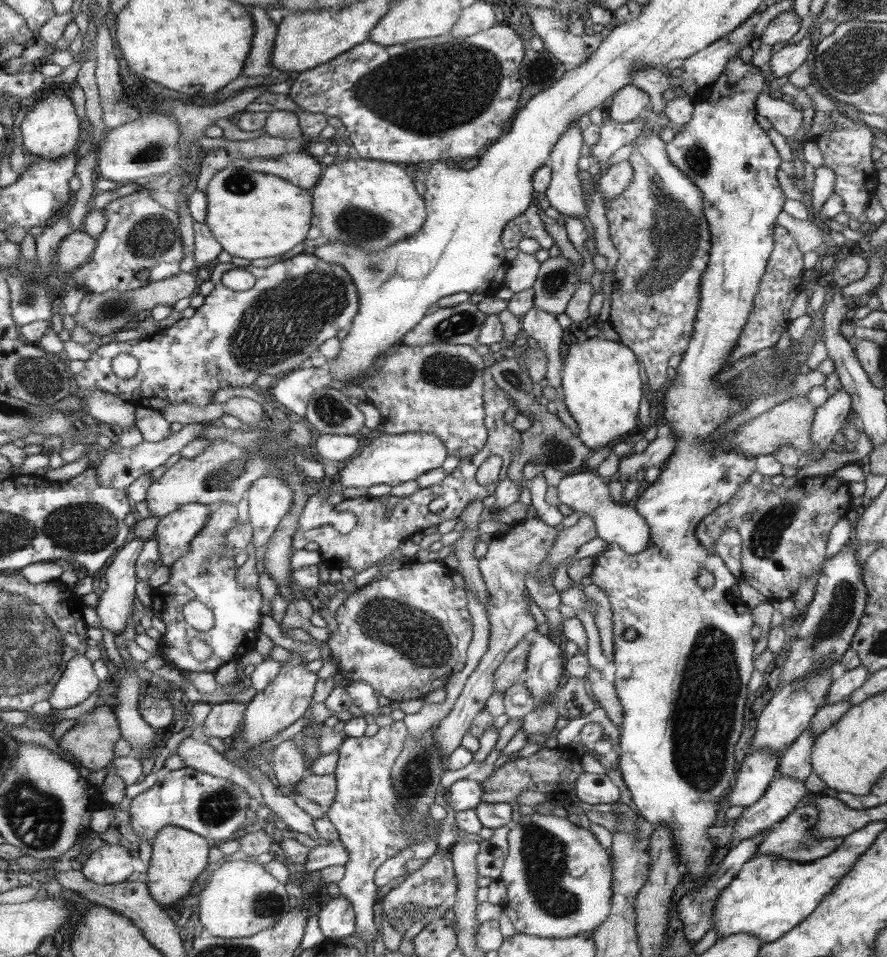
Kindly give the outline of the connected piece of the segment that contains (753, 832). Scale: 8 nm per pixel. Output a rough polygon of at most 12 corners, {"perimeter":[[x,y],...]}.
{"perimeter":[[776,776],[734,823],[732,841],[762,834],[809,796],[804,782]]}

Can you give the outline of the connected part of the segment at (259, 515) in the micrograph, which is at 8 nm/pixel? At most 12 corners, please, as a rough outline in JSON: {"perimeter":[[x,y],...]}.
{"perimeter":[[271,474],[248,500],[254,546],[266,546],[295,493]]}

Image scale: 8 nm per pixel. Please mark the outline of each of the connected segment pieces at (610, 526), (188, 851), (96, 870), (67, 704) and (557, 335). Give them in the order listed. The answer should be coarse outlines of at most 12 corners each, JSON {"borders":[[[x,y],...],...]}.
{"borders":[[[581,469],[562,478],[560,502],[590,516],[597,537],[626,554],[648,548],[650,527],[612,501],[607,480]],[[168,825],[145,882],[168,912],[206,870],[210,845]],[[105,843],[81,870],[94,883],[119,883],[134,872],[133,856]],[[76,655],[53,688],[51,709],[68,709],[98,690],[92,660]],[[532,307],[521,333],[544,350],[546,378],[561,387],[563,329],[552,312]]]}

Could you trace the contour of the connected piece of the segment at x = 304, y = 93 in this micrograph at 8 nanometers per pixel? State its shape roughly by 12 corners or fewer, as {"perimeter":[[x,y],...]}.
{"perimeter":[[508,24],[301,72],[353,156],[476,157],[520,110]]}

